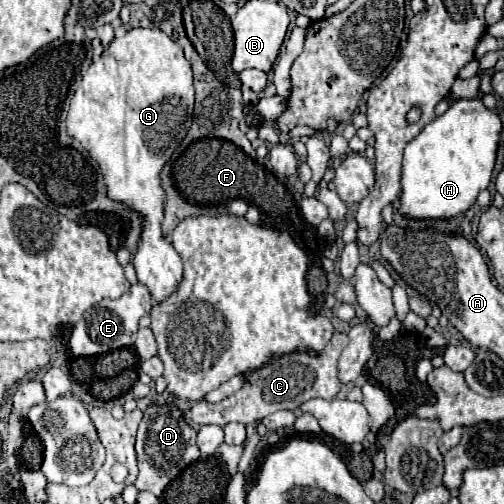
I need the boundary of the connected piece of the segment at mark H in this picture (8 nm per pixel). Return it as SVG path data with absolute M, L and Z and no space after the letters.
M458 99L452 101L450 109L428 123L418 137L414 137L404 149L404 163L402 163L402 197L400 197L400 213L414 217L414 219L450 219L456 215L466 213L478 193L488 187L496 163L496 149L500 143L502 121L500 117L490 111L482 99Z

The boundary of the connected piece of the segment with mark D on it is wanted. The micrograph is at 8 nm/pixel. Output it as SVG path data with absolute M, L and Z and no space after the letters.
M170 403L164 405L148 405L144 411L144 419L138 425L136 437L136 457L138 457L138 479L134 487L138 491L152 491L154 495L162 495L166 485L182 473L192 461L200 457L200 449L196 445L196 429L188 425L182 417L182 411Z

